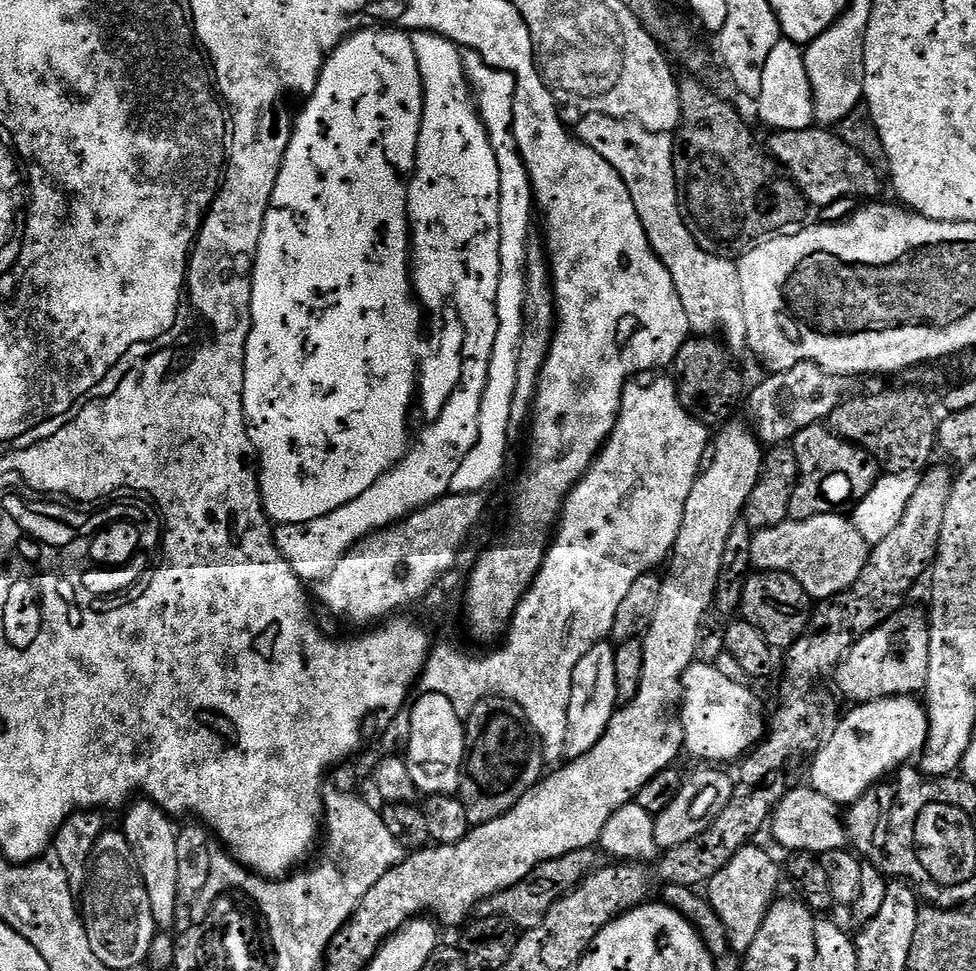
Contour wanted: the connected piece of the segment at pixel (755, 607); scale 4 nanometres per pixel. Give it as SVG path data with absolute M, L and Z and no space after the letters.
M757 571L744 582L739 611L766 638L773 650L787 650L808 628L814 611L813 597L785 572Z

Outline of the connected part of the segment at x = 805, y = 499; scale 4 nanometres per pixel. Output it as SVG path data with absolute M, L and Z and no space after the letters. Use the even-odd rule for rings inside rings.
M817 422L795 436L790 447L798 458L800 477L790 498L789 517L809 520L819 516L848 514L870 494L878 479L878 465L864 448L843 440L831 427Z

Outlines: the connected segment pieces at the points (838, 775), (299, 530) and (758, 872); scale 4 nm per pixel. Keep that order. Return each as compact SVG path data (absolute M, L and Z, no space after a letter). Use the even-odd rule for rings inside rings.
M891 696L890 698L882 698L874 702L855 705L844 716L844 721L831 732L830 735L815 749L816 757L812 760L812 780L810 786L818 794L826 794L826 798L830 798L830 802L834 802L837 806L851 806L856 801L862 799L864 794L876 787L885 779L884 776L895 773L901 766L907 765L908 760L920 754L927 742L928 727L926 723L925 709L922 707L919 699L911 696Z
M421 448L421 454L416 456L406 454L388 473L380 476L378 482L370 486L370 490L358 494L354 502L346 502L346 506L338 506L338 510L330 510L330 514L322 514L322 518L314 518L310 522L279 525L274 535L282 558L290 562L290 570L299 580L321 582L327 579L343 556L361 541L367 540L373 533L383 532L384 529L399 525L405 518L419 513L421 509L427 508L435 500L449 495L451 493L450 478L453 477L455 466L461 458L460 452L433 452L431 448Z
M749 846L738 850L718 874L706 885L706 895L710 906L714 906L714 914L722 918L722 926L726 926L726 934L730 938L730 946L741 954L748 952L754 946L754 938L758 938L758 930L762 930L762 922L772 909L777 899L776 891L780 888L782 868L772 861L768 852L763 852L757 846Z

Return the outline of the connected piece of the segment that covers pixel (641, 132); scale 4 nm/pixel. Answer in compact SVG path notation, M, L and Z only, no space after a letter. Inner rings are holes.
M590 112L579 118L580 125L574 128L575 135L590 146L590 150L606 158L614 170L618 170L634 202L634 210L638 210L638 218L652 252L670 272L670 278L674 278L674 286L688 315L689 329L700 338L719 334L729 352L743 353L748 346L748 335L738 267L731 259L699 248L690 230L686 230L674 182L673 137L667 132L646 130L629 119L615 120L612 116L603 116L600 112Z

